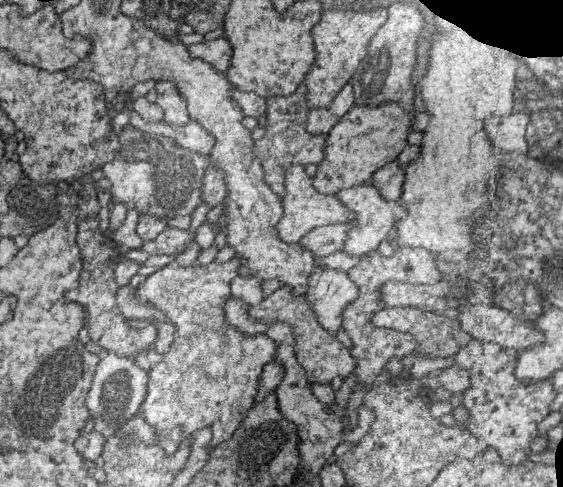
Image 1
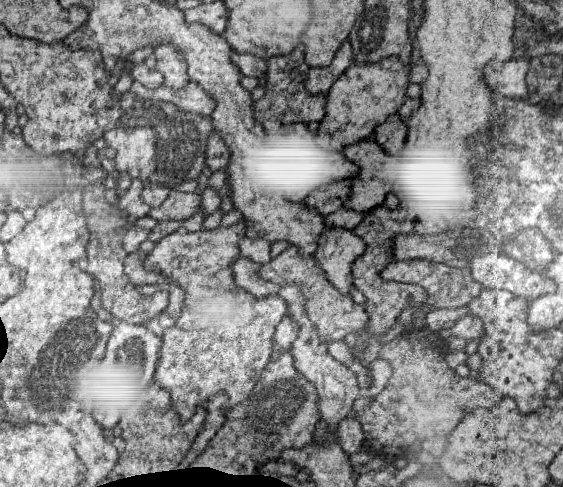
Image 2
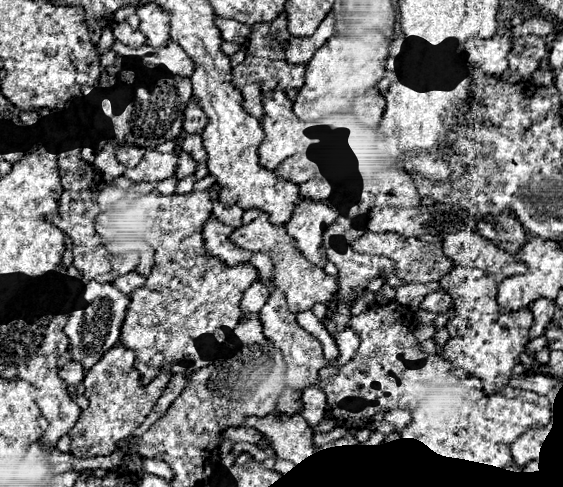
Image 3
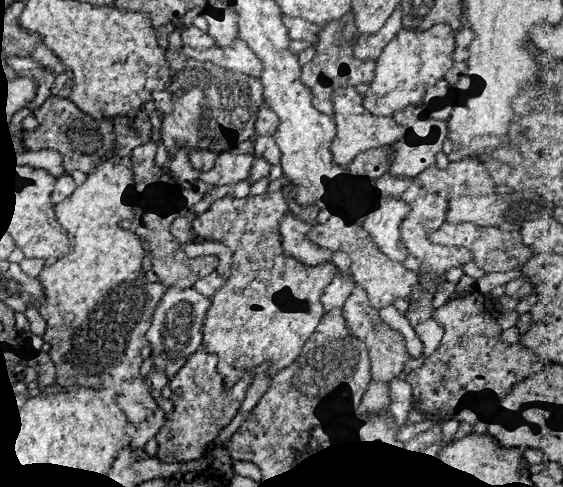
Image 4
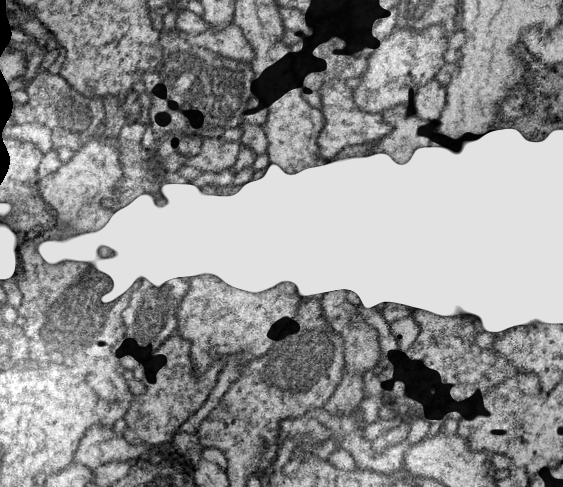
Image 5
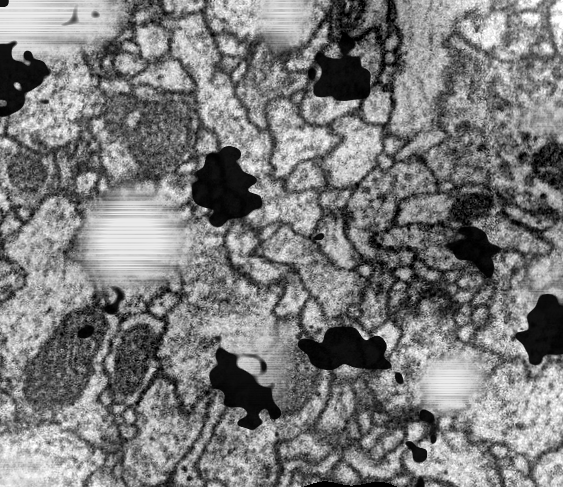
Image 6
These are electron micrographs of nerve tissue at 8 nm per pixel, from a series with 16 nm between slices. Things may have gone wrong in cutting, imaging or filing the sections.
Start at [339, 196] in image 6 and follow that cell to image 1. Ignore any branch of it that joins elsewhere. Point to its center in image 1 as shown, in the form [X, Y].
[340, 260]

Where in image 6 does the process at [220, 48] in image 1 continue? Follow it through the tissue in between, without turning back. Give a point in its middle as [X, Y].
[180, 2]

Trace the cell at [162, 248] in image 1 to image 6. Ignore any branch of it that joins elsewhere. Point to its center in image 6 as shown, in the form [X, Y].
[174, 191]

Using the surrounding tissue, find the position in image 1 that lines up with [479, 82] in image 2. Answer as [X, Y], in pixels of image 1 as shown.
[478, 133]

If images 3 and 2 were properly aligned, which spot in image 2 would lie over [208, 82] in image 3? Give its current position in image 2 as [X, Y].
[228, 119]

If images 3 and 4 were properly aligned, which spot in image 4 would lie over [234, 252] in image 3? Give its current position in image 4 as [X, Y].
[313, 249]

